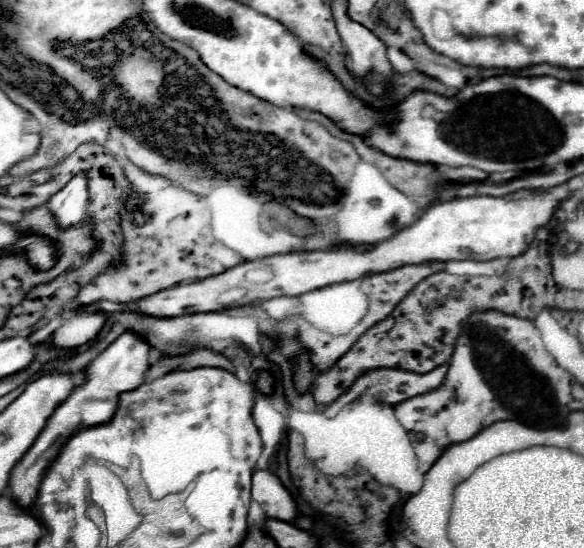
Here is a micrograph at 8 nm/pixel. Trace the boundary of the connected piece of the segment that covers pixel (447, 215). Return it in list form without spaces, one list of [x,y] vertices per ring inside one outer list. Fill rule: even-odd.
[[[521,189],[505,197],[463,197],[431,205],[413,225],[399,231],[387,241],[373,245],[371,249],[355,247],[337,247],[325,251],[305,251],[305,253],[287,253],[271,255],[257,261],[245,261],[223,275],[209,277],[203,281],[183,283],[149,297],[143,297],[131,309],[133,313],[151,315],[151,317],[179,317],[189,313],[207,313],[221,311],[225,307],[247,305],[257,299],[271,297],[297,297],[327,285],[355,281],[365,275],[385,273],[405,265],[421,265],[431,261],[489,261],[497,257],[515,257],[521,255],[531,241],[535,239],[535,229],[551,221],[559,197],[543,189]],[[259,271],[259,279],[255,273]]]

